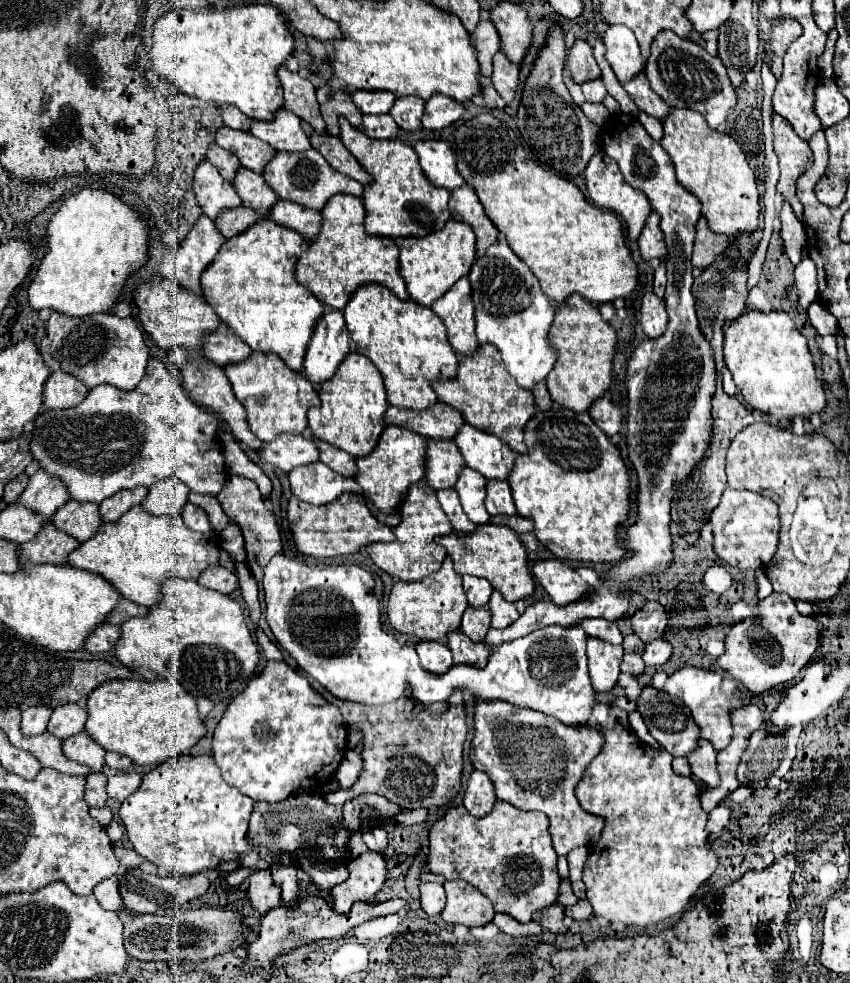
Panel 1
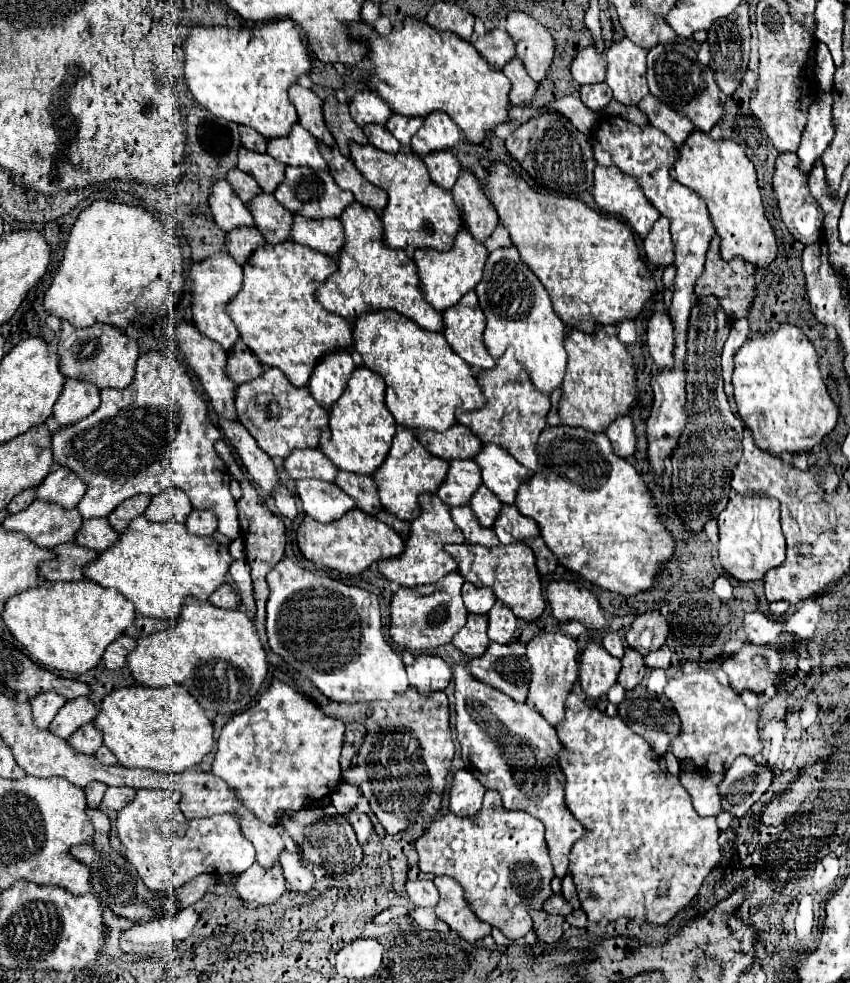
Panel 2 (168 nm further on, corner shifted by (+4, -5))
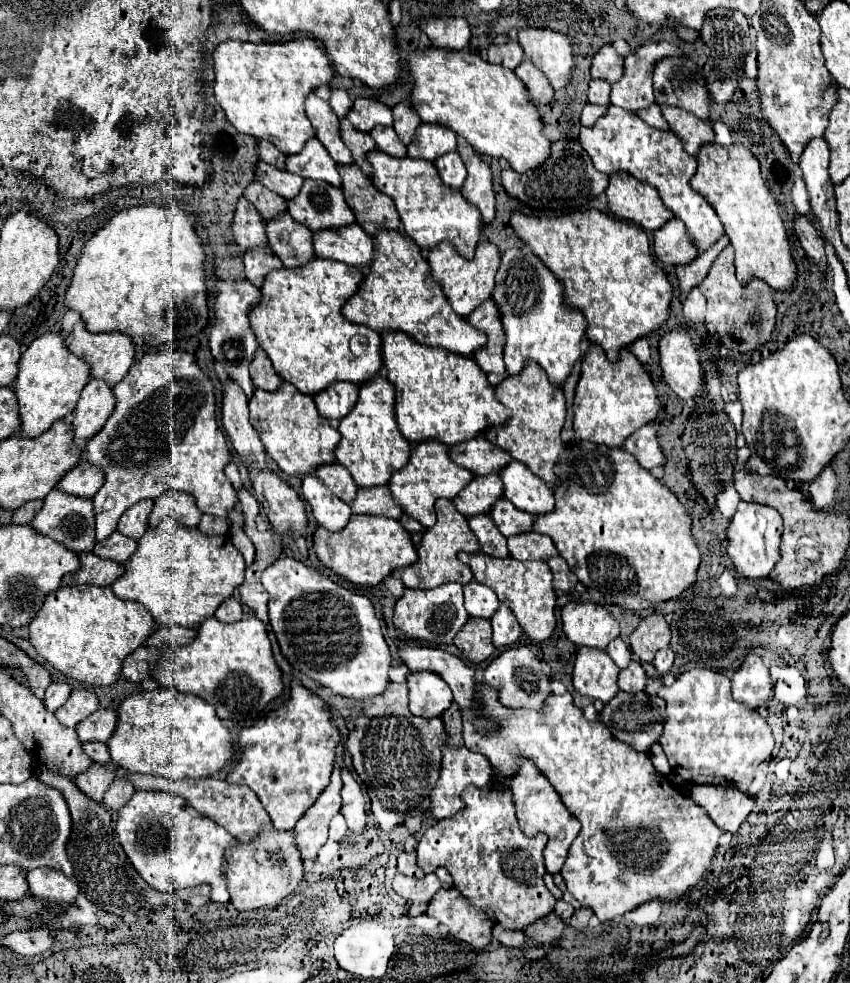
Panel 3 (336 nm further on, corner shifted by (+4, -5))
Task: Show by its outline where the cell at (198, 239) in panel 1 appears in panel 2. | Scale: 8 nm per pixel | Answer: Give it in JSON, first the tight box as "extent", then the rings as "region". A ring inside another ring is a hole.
{"extent":[190,252,242,350],"region":[[[218,252],[208,256],[202,262],[194,262],[190,266],[190,304],[192,304],[192,318],[194,324],[198,326],[198,330],[216,340],[218,344],[222,344],[224,350],[230,350],[234,346],[234,342],[238,340],[238,330],[234,326],[234,322],[228,318],[224,306],[230,298],[236,296],[236,292],[240,290],[240,282],[242,282],[242,266],[236,264],[236,260],[228,254],[228,252]]]}

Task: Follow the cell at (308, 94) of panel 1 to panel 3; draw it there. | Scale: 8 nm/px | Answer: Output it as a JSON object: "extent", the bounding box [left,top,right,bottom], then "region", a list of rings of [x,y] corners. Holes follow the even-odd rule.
{"extent":[306,94,352,164],"region":[[[310,94],[306,98],[306,114],[316,130],[316,138],[324,144],[330,156],[338,164],[352,164],[352,154],[340,138],[340,122],[338,116],[332,112],[330,104],[316,94]]]}

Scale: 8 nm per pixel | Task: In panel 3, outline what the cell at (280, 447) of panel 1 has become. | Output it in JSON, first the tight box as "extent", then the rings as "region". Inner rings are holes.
{"extent":[316,464,358,504],"region":[[[342,464],[322,466],[320,470],[316,470],[316,478],[320,478],[346,504],[352,504],[352,500],[356,498],[358,484],[354,482],[352,474]]]}

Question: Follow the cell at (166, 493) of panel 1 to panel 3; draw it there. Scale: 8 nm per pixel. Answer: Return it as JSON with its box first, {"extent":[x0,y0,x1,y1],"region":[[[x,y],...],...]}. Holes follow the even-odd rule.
{"extent":[148,490,202,528],"region":[[[168,490],[154,502],[154,510],[152,510],[148,522],[150,522],[150,526],[158,526],[160,520],[164,520],[168,516],[182,526],[196,528],[202,514],[200,514],[200,510],[196,510],[194,498],[190,494],[184,494],[178,490]]]}

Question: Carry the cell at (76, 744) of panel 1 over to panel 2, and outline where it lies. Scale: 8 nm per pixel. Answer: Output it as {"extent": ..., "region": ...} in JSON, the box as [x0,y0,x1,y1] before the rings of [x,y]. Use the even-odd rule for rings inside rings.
{"extent":[68,722,102,756],"region":[[[92,722],[88,726],[82,726],[80,730],[76,730],[70,738],[68,738],[68,744],[80,752],[80,754],[90,754],[94,756],[96,750],[102,746],[102,738],[100,738],[100,732],[92,726]]]}

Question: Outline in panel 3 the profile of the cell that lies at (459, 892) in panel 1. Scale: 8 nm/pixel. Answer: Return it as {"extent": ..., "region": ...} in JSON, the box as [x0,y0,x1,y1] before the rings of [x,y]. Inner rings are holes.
{"extent":[426,888,494,950],"region":[[[442,888],[432,898],[426,914],[444,924],[454,938],[472,944],[476,950],[484,950],[492,940],[494,922],[488,914],[474,908],[456,888]]]}

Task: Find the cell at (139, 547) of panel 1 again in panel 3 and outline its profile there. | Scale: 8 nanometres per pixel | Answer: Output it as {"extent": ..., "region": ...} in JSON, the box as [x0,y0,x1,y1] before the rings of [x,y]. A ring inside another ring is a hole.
{"extent":[112,518,244,628],"region":[[[166,518],[138,540],[138,550],[126,562],[124,576],[112,584],[112,592],[144,604],[160,624],[198,628],[244,582],[244,568],[244,558],[228,536],[206,536]]]}

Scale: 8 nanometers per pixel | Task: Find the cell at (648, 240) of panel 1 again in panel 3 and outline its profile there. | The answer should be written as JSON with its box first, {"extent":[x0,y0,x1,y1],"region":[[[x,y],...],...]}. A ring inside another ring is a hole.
{"extent":[654,218,698,266],"region":[[[672,218],[654,232],[654,252],[662,262],[672,266],[690,264],[698,256],[698,248],[692,238],[688,238],[686,226],[678,218]]]}

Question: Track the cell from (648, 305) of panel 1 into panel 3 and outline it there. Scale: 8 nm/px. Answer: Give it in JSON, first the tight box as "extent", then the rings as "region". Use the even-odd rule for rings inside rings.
{"extent":[658,330,706,402],"region":[[[686,330],[668,332],[658,346],[660,366],[668,386],[684,400],[692,402],[706,394],[704,368],[692,338]]]}

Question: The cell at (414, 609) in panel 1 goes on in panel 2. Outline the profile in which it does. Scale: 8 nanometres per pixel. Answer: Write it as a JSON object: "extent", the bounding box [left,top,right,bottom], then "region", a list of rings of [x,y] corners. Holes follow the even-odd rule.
{"extent":[390,572,468,650],"region":[[[458,572],[444,576],[440,586],[424,584],[416,588],[400,588],[390,602],[390,638],[408,650],[428,650],[448,644],[452,636],[464,626],[468,610],[464,608],[460,588],[464,578]]]}

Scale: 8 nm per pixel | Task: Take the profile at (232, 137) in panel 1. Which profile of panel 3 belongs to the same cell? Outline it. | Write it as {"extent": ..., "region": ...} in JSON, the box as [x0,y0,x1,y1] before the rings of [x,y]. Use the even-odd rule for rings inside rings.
{"extent":[256,162,302,200],"region":[[[258,162],[258,168],[256,168],[256,180],[260,184],[264,184],[268,190],[280,194],[282,198],[286,200],[292,200],[300,194],[300,188],[302,188],[302,178],[296,176],[296,174],[290,174],[290,172],[284,172],[284,170],[278,170],[266,162]]]}

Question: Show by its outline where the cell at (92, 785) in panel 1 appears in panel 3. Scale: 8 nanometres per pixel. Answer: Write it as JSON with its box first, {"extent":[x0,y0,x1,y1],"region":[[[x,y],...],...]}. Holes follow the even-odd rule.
{"extent":[76,760,118,802],"region":[[[110,760],[106,764],[96,764],[90,766],[86,772],[80,772],[76,776],[76,786],[90,798],[102,802],[102,794],[108,790],[112,780],[116,778],[118,766]]]}

